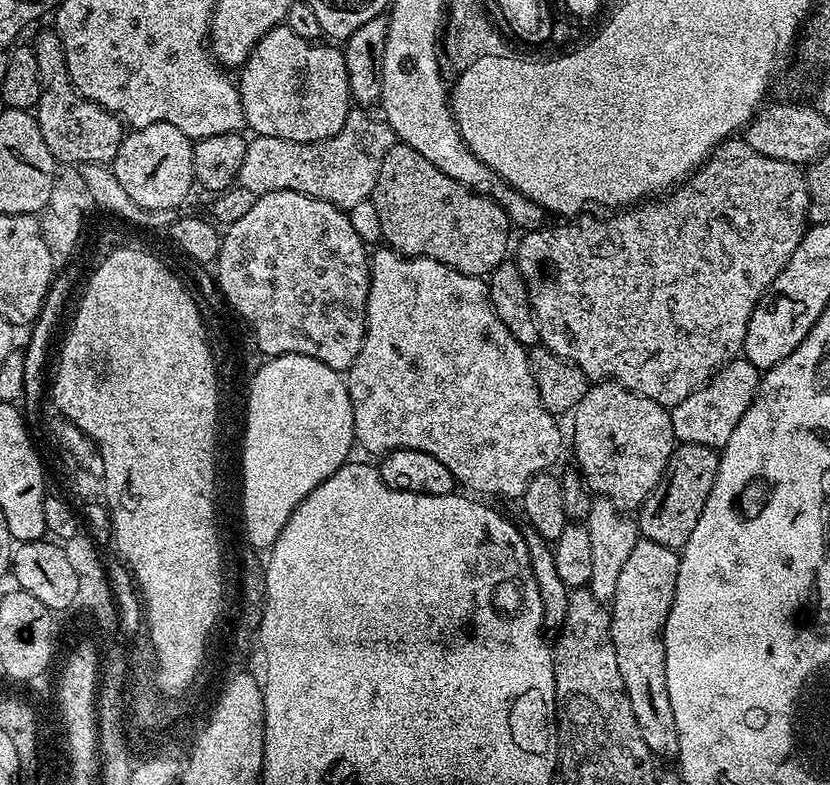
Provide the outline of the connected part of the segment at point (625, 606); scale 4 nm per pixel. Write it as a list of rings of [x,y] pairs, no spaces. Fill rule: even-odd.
[[[637,539],[634,550],[630,550],[630,555],[626,557],[625,564],[622,565],[622,571],[618,574],[618,590],[614,590],[614,598],[610,601],[610,615],[612,618],[612,645],[614,646],[614,654],[618,654],[618,674],[622,674],[622,686],[626,690],[626,694],[630,698],[630,710],[634,710],[634,722],[638,722],[638,731],[642,734],[642,742],[646,742],[646,746],[651,750],[653,757],[664,760],[675,761],[680,754],[678,746],[678,722],[674,722],[674,706],[670,706],[670,690],[666,690],[666,650],[664,649],[664,627],[666,626],[666,618],[672,609],[674,602],[674,590],[678,586],[678,566],[680,565],[680,554],[677,549],[667,548],[666,546],[658,546],[658,542],[650,542],[649,540]]]

